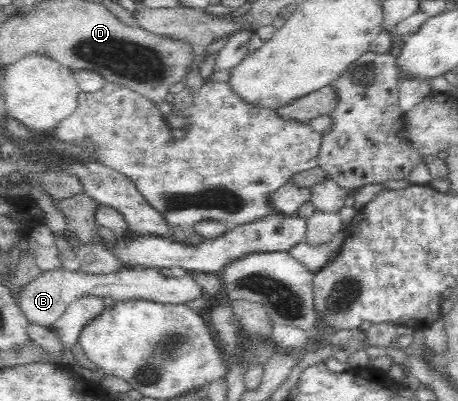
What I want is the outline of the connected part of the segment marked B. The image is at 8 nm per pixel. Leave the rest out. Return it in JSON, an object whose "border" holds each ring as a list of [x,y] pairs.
{"border":[[[122,268],[113,273],[85,273],[83,271],[68,271],[67,269],[53,269],[42,271],[28,286],[20,291],[16,302],[20,310],[31,324],[50,328],[67,309],[67,306],[80,297],[111,297],[116,302],[145,300],[163,302],[167,304],[183,304],[193,301],[197,297],[204,297],[204,293],[196,284],[192,274],[185,273],[181,277],[165,277],[157,269],[127,269]]]}

